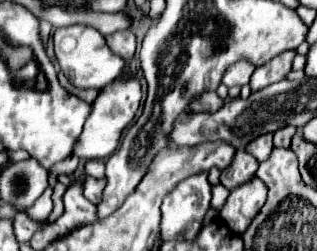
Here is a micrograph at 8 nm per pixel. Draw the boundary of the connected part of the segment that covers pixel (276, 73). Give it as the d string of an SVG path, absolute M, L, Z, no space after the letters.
M286 50L280 56L276 56L274 60L270 60L268 64L258 66L250 78L250 88L260 90L260 88L266 88L268 84L284 80L288 76L288 72L292 70L294 56L296 56L296 50Z

